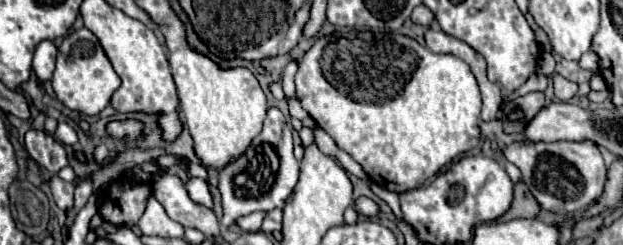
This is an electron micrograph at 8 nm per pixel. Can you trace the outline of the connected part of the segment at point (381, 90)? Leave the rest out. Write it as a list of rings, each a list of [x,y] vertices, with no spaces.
[[[335,30],[331,36],[315,40],[299,62],[295,90],[301,106],[335,144],[355,158],[373,182],[399,194],[423,186],[427,178],[433,178],[453,158],[473,150],[481,142],[481,94],[469,64],[453,54],[433,54],[413,38],[401,34]]]

